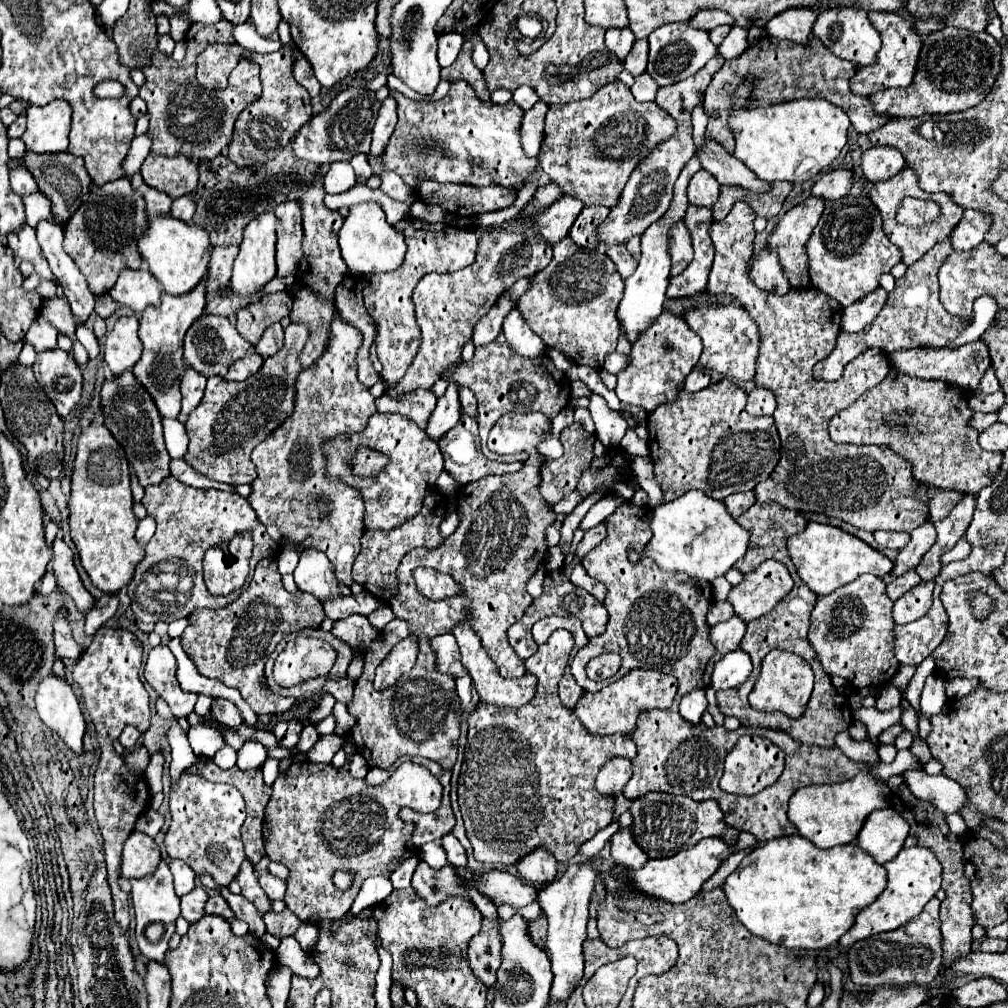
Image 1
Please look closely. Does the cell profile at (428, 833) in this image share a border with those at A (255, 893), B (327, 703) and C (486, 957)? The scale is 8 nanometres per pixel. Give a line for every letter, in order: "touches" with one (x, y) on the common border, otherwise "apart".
A: apart
B: apart
C: apart

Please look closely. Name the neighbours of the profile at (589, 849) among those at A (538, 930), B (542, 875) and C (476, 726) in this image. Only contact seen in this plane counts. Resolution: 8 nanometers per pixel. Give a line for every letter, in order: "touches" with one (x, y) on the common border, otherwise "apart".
A: apart
B: apart
C: touches (593, 836)

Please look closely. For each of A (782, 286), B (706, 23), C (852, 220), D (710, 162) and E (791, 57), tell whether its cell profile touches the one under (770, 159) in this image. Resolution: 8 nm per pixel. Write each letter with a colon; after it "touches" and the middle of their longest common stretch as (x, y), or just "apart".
A: apart
B: apart
C: apart
D: touches (750, 170)
E: touches (772, 104)

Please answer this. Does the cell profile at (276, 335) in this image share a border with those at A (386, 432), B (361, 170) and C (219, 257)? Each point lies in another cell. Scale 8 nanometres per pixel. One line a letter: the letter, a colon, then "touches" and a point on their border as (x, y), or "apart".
A: apart
B: apart
C: apart

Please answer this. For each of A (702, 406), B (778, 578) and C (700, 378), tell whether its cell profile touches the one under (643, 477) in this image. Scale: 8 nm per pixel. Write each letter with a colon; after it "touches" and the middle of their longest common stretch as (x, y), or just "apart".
A: touches (656, 478)
B: apart
C: apart

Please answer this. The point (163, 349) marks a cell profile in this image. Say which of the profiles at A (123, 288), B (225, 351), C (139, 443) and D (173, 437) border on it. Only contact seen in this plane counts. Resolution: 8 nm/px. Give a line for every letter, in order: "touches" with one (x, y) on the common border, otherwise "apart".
A: touches (154, 306)
B: touches (184, 338)
C: touches (147, 393)
D: touches (169, 417)

